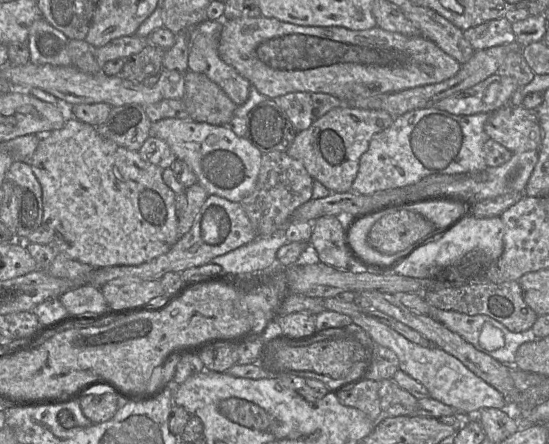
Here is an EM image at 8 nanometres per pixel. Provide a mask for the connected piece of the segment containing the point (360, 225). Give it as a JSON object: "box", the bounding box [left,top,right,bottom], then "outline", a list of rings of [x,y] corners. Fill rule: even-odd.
{"box":[349,207,418,263],"outline":[[[399,207],[390,208],[382,212],[377,212],[363,217],[356,221],[349,230],[349,241],[353,249],[365,260],[374,263],[389,263],[399,256],[406,254],[412,248],[418,246],[417,243],[408,247],[404,251],[395,254],[382,254],[368,244],[368,234],[376,221],[387,213],[397,212]]]}

